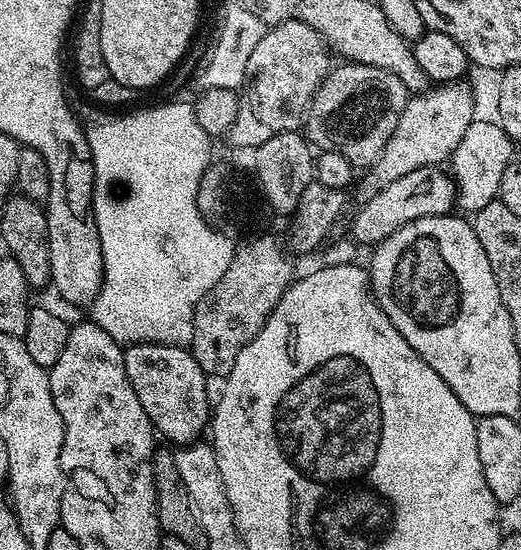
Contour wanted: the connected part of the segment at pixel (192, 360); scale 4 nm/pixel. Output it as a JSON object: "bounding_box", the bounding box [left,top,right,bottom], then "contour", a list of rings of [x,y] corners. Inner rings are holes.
{"bounding_box":[123,344,213,446],"contour":[[[128,344],[123,353],[125,374],[129,374],[129,382],[133,386],[133,394],[141,402],[145,414],[149,414],[151,425],[156,433],[163,436],[175,446],[186,446],[196,443],[199,436],[208,431],[209,421],[213,415],[212,401],[207,401],[207,384],[209,377],[197,366],[197,358],[186,347],[177,344]]]}

